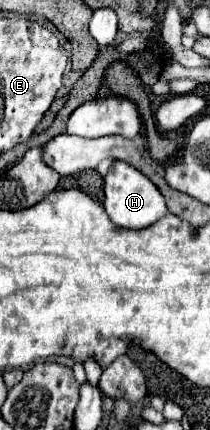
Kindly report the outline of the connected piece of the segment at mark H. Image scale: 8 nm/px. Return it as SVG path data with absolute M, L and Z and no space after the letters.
M124 161L112 163L108 175L104 177L104 195L104 209L112 223L120 229L146 229L168 213L162 193L154 187L154 183L150 183L150 179L146 179L136 167Z

